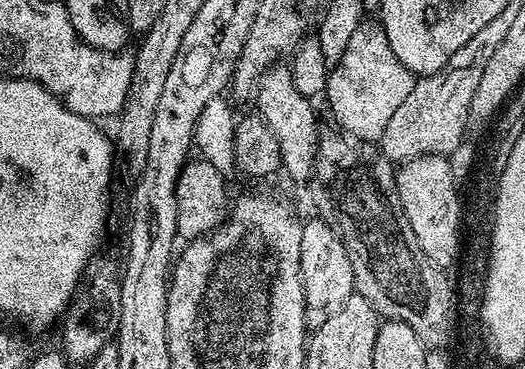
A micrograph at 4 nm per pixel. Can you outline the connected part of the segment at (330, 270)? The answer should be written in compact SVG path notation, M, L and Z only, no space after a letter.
M313 216L313 219L304 221L299 247L299 276L305 294L306 322L313 330L319 328L330 315L337 314L345 298L354 291L352 267L344 244L335 229L322 217Z

